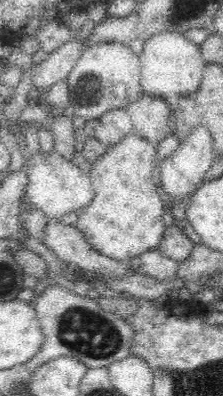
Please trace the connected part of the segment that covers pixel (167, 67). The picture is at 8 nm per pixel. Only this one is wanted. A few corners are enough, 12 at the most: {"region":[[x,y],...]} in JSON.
{"region":[[183,33],[148,38],[141,88],[164,99],[199,90],[201,46]]}

